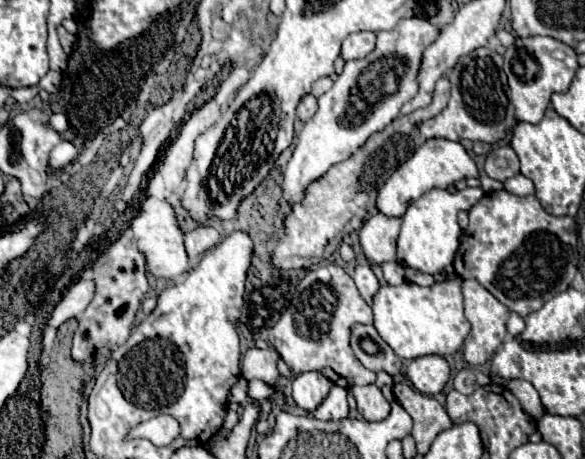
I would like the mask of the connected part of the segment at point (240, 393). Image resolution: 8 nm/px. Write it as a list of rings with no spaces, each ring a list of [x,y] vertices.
[[[239,378],[237,384],[231,388],[229,392],[229,402],[235,402],[235,404],[243,404],[247,400],[247,380],[245,378]]]

